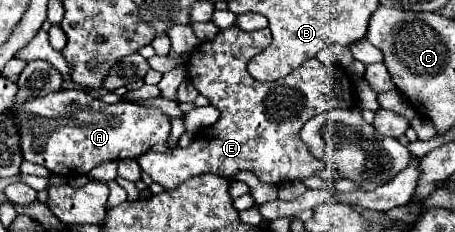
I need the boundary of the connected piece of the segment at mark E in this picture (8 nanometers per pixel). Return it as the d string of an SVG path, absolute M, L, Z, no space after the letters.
M229 27L229 29L219 31L215 39L203 41L199 47L195 47L191 51L189 65L187 65L189 81L195 85L195 89L201 95L205 95L211 101L211 105L215 109L221 111L221 117L215 125L197 133L197 137L193 139L193 143L187 149L167 149L165 153L147 151L145 155L141 155L137 159L137 163L141 165L141 169L145 173L151 175L151 179L155 183L159 183L163 189L169 191L169 189L175 189L185 179L203 175L203 173L215 173L215 175L233 179L239 171L253 171L261 181L281 185L285 181L299 181L303 177L311 177L319 169L323 169L325 161L317 161L315 157L311 157L311 153L307 151L307 147L303 147L303 141L299 139L299 131L305 125L305 121L309 121L311 117L315 117L323 111L337 109L337 107L351 107L353 105L353 85L351 85L353 79L349 81L349 77L345 77L343 73L339 77L333 75L331 67L321 63L315 57L315 59L307 59L299 69L295 69L293 73L289 73L283 79L259 83L249 75L247 63L257 53L261 53L269 43L271 43L269 29L245 33L237 27Z

